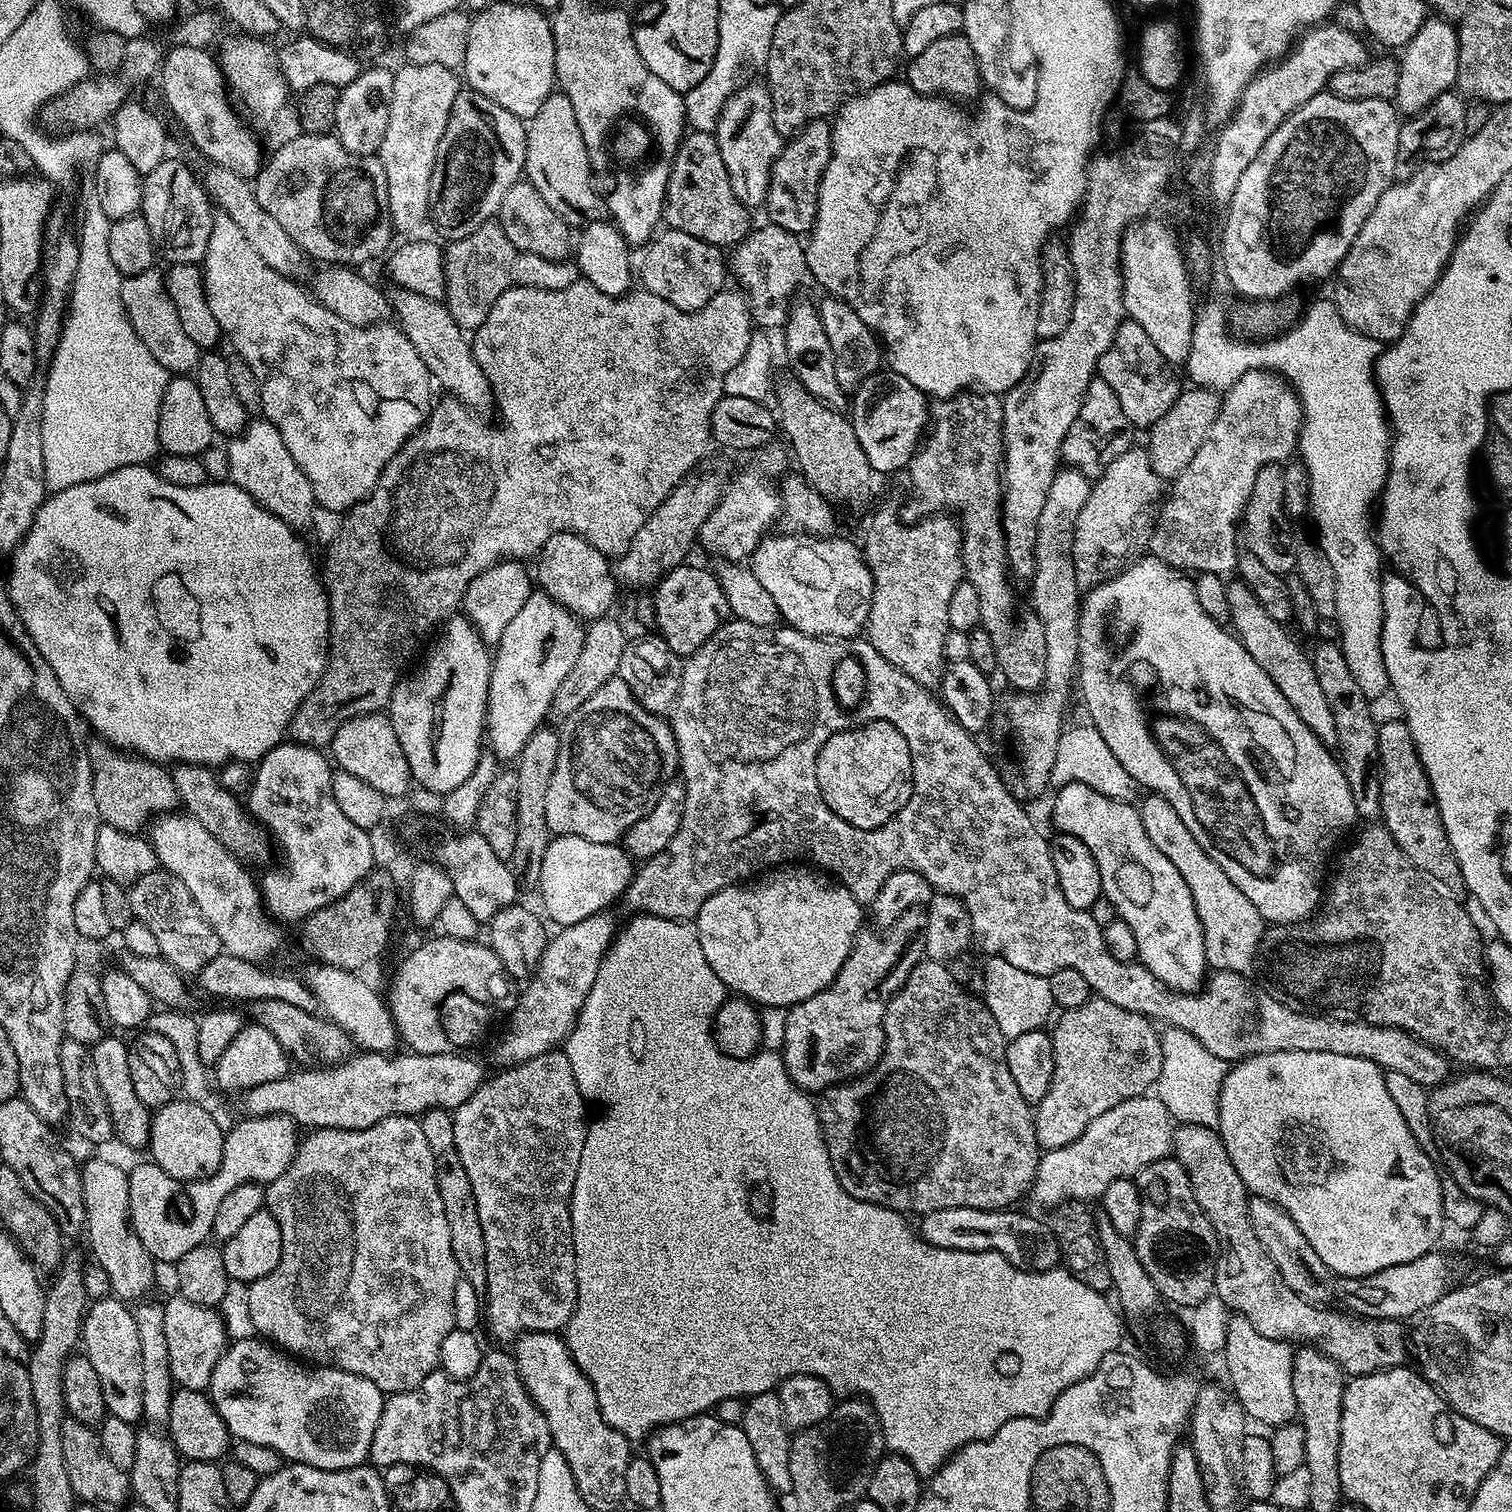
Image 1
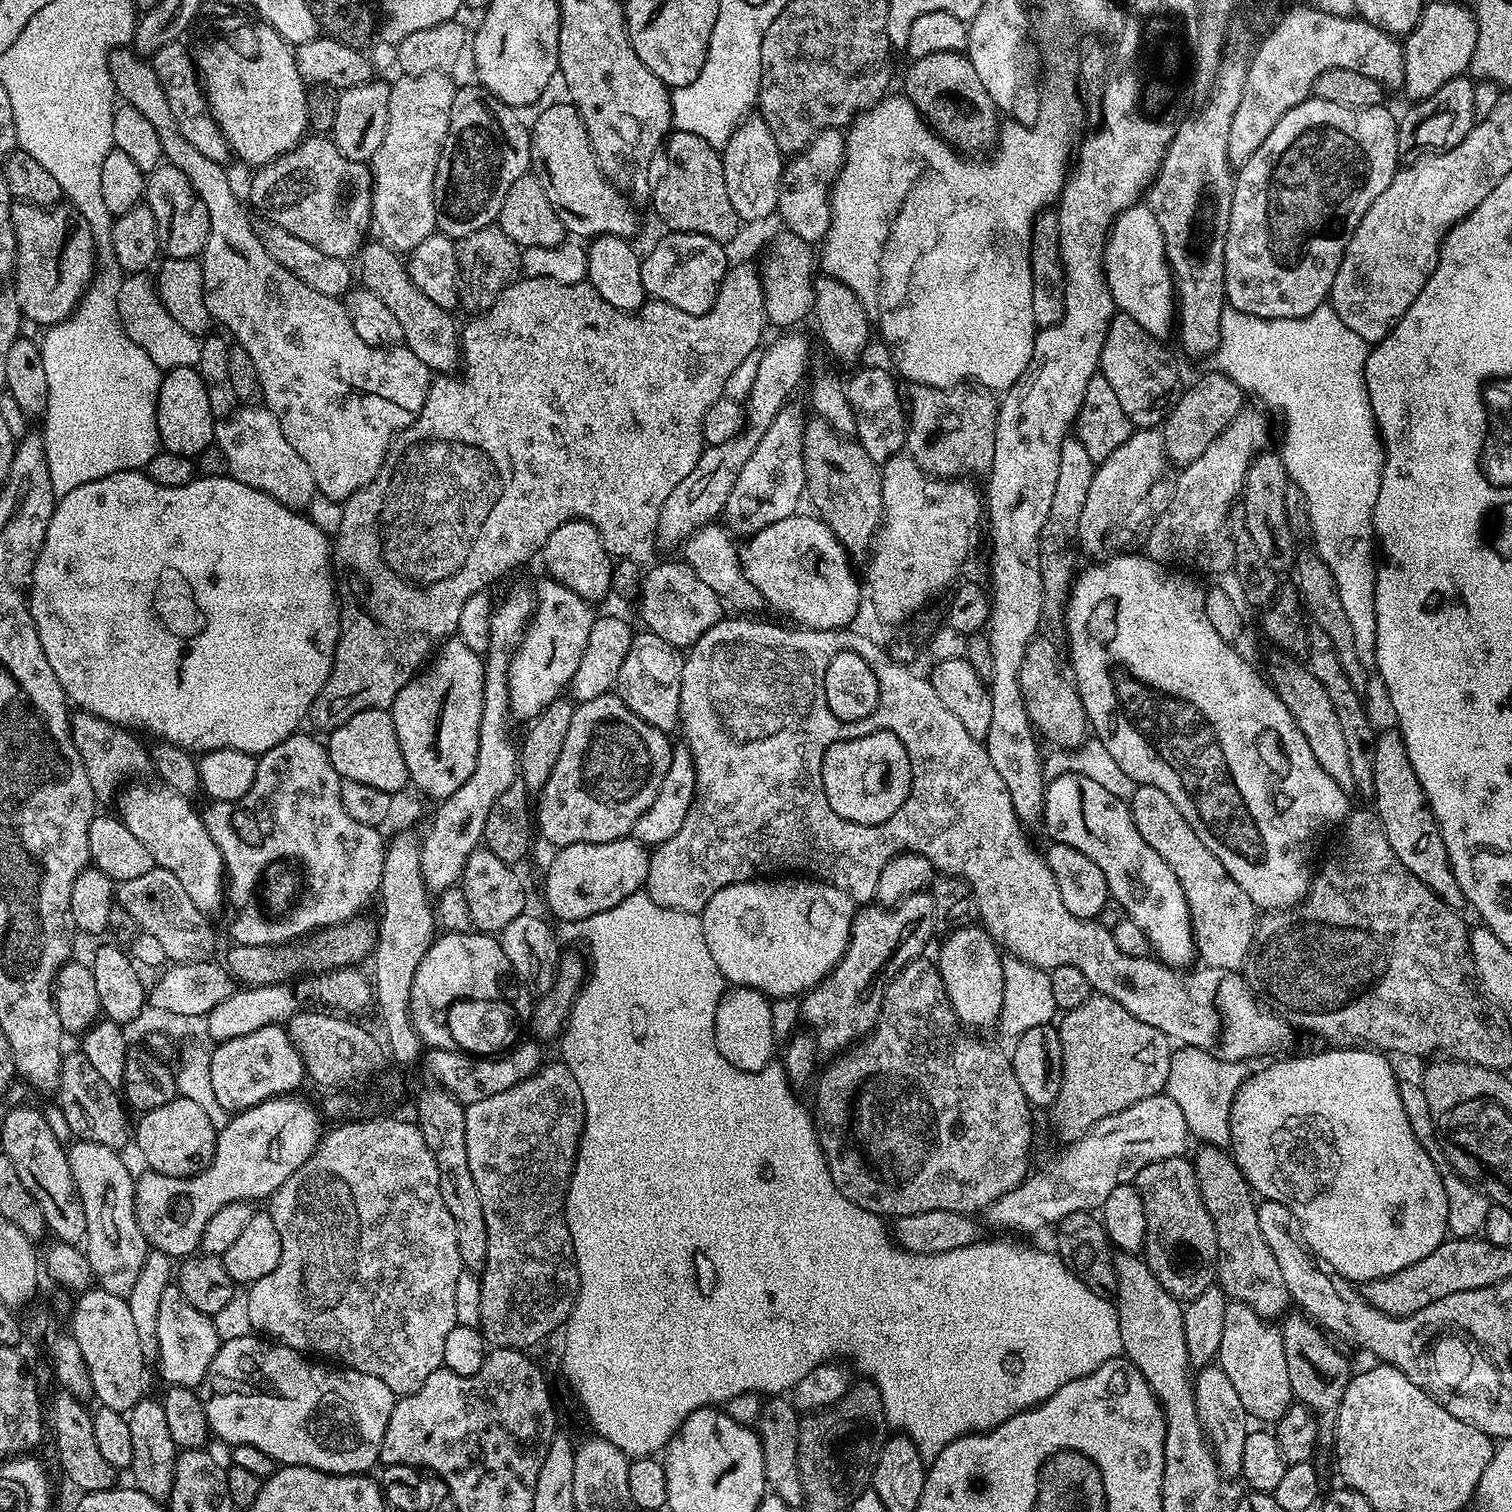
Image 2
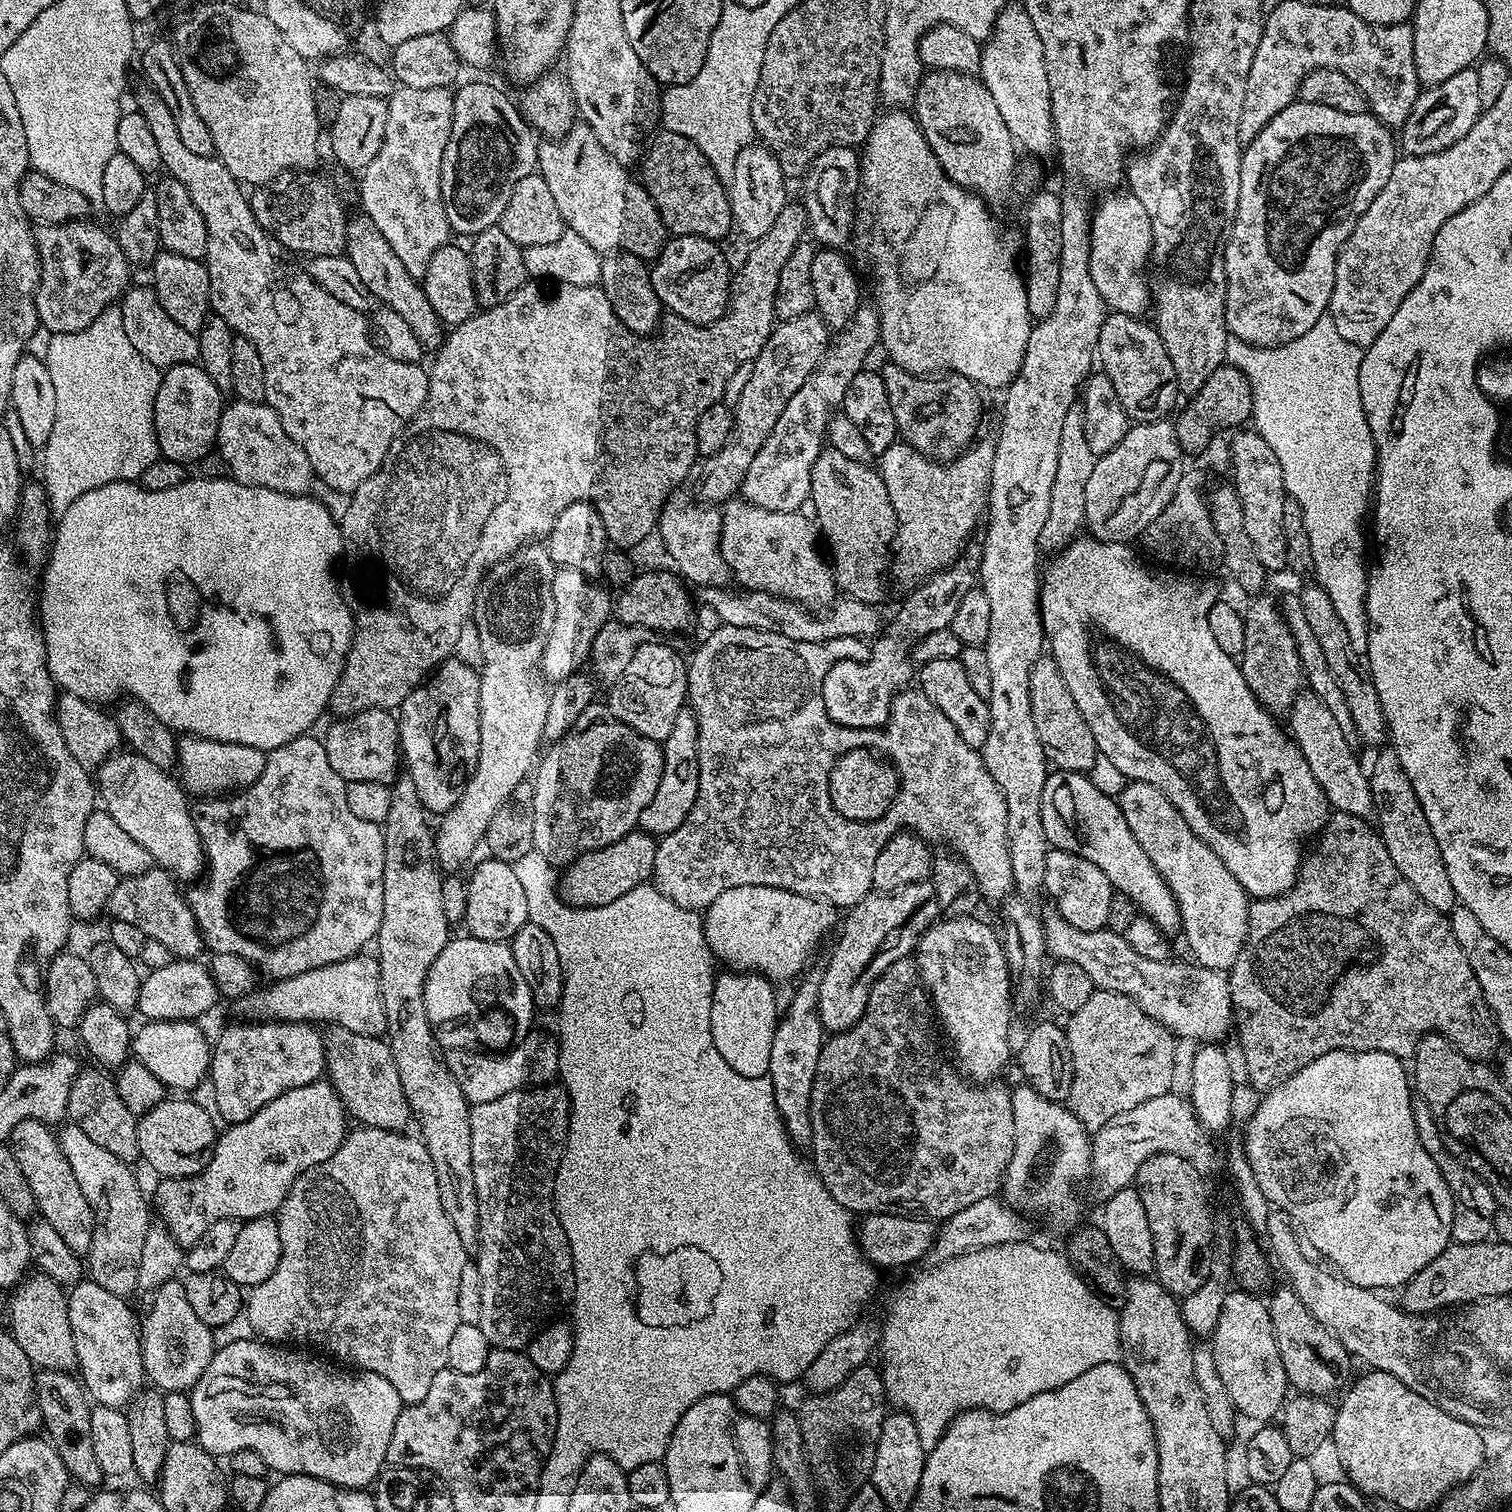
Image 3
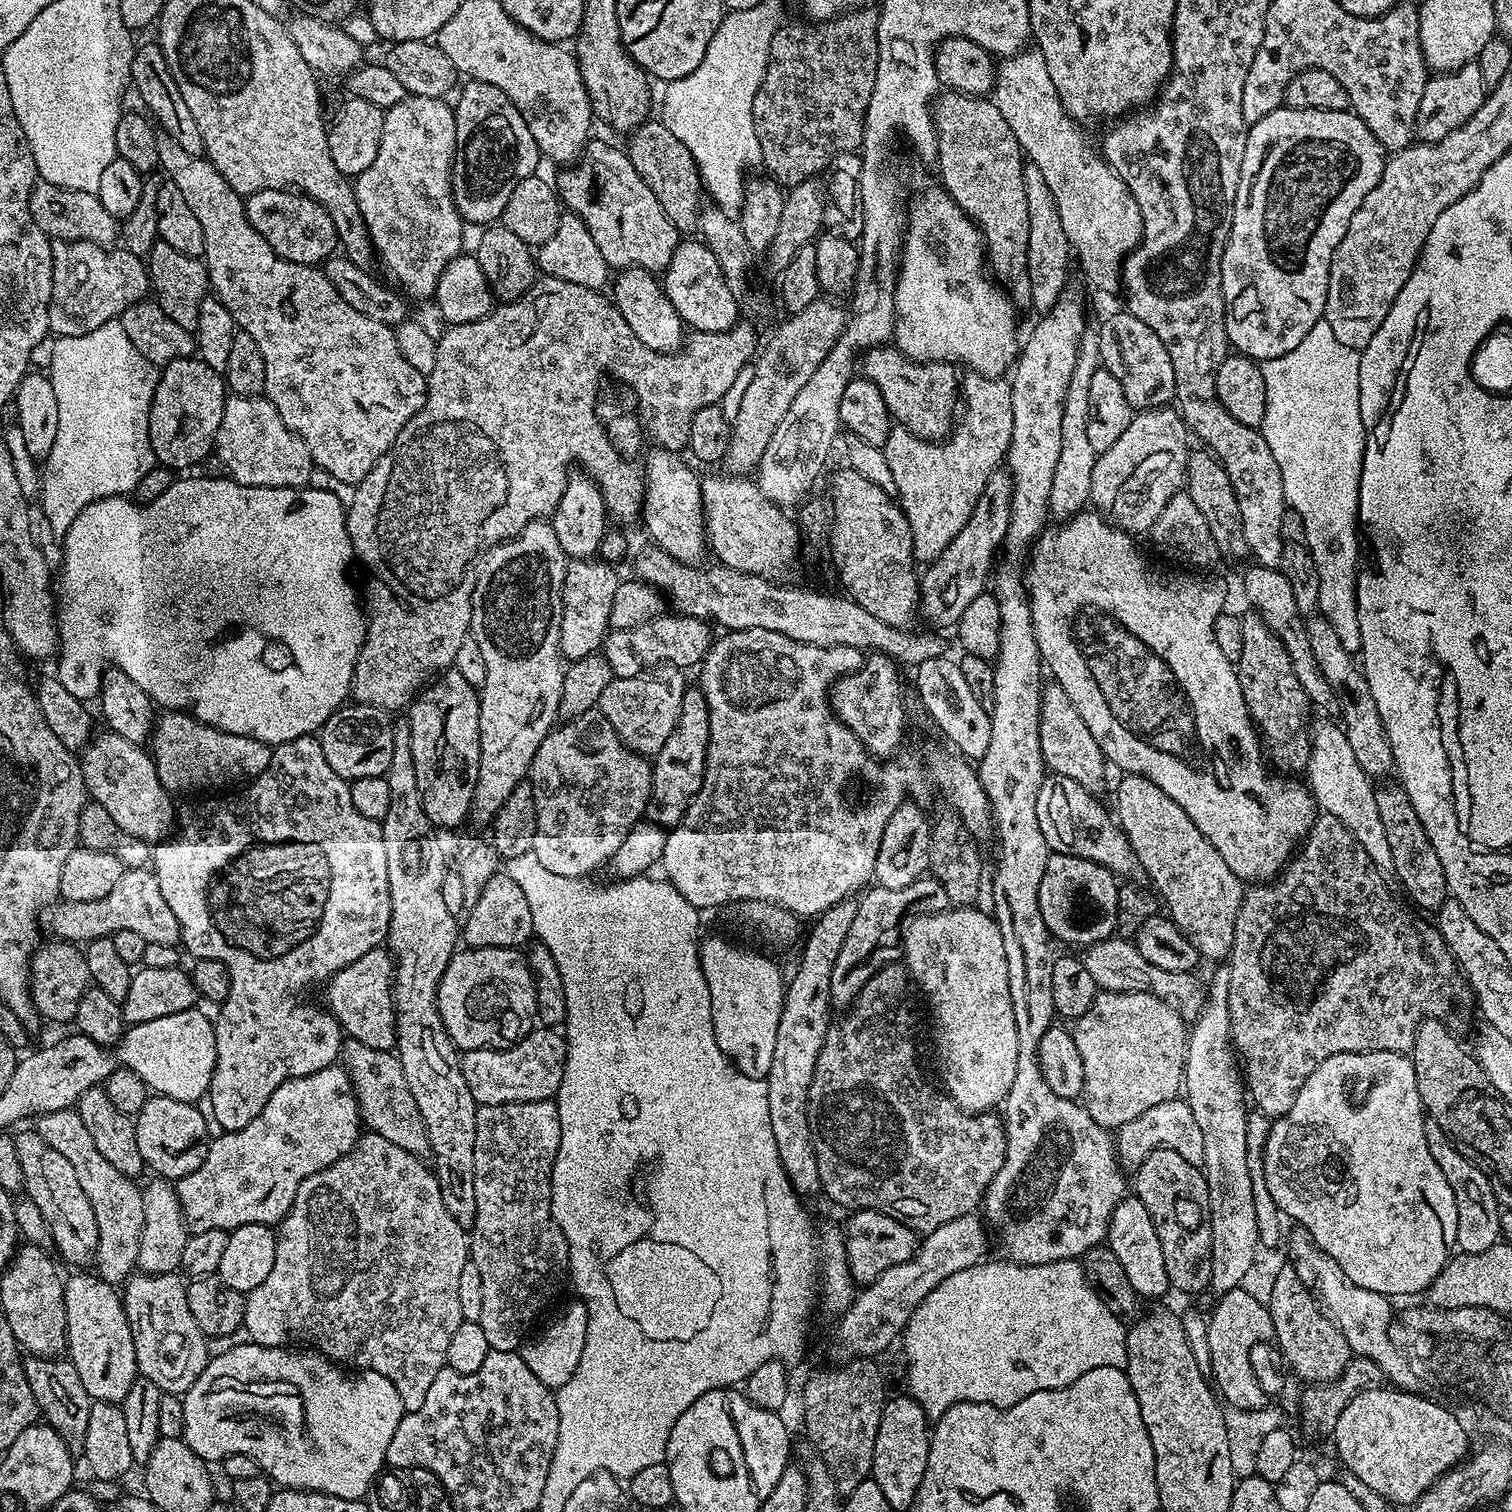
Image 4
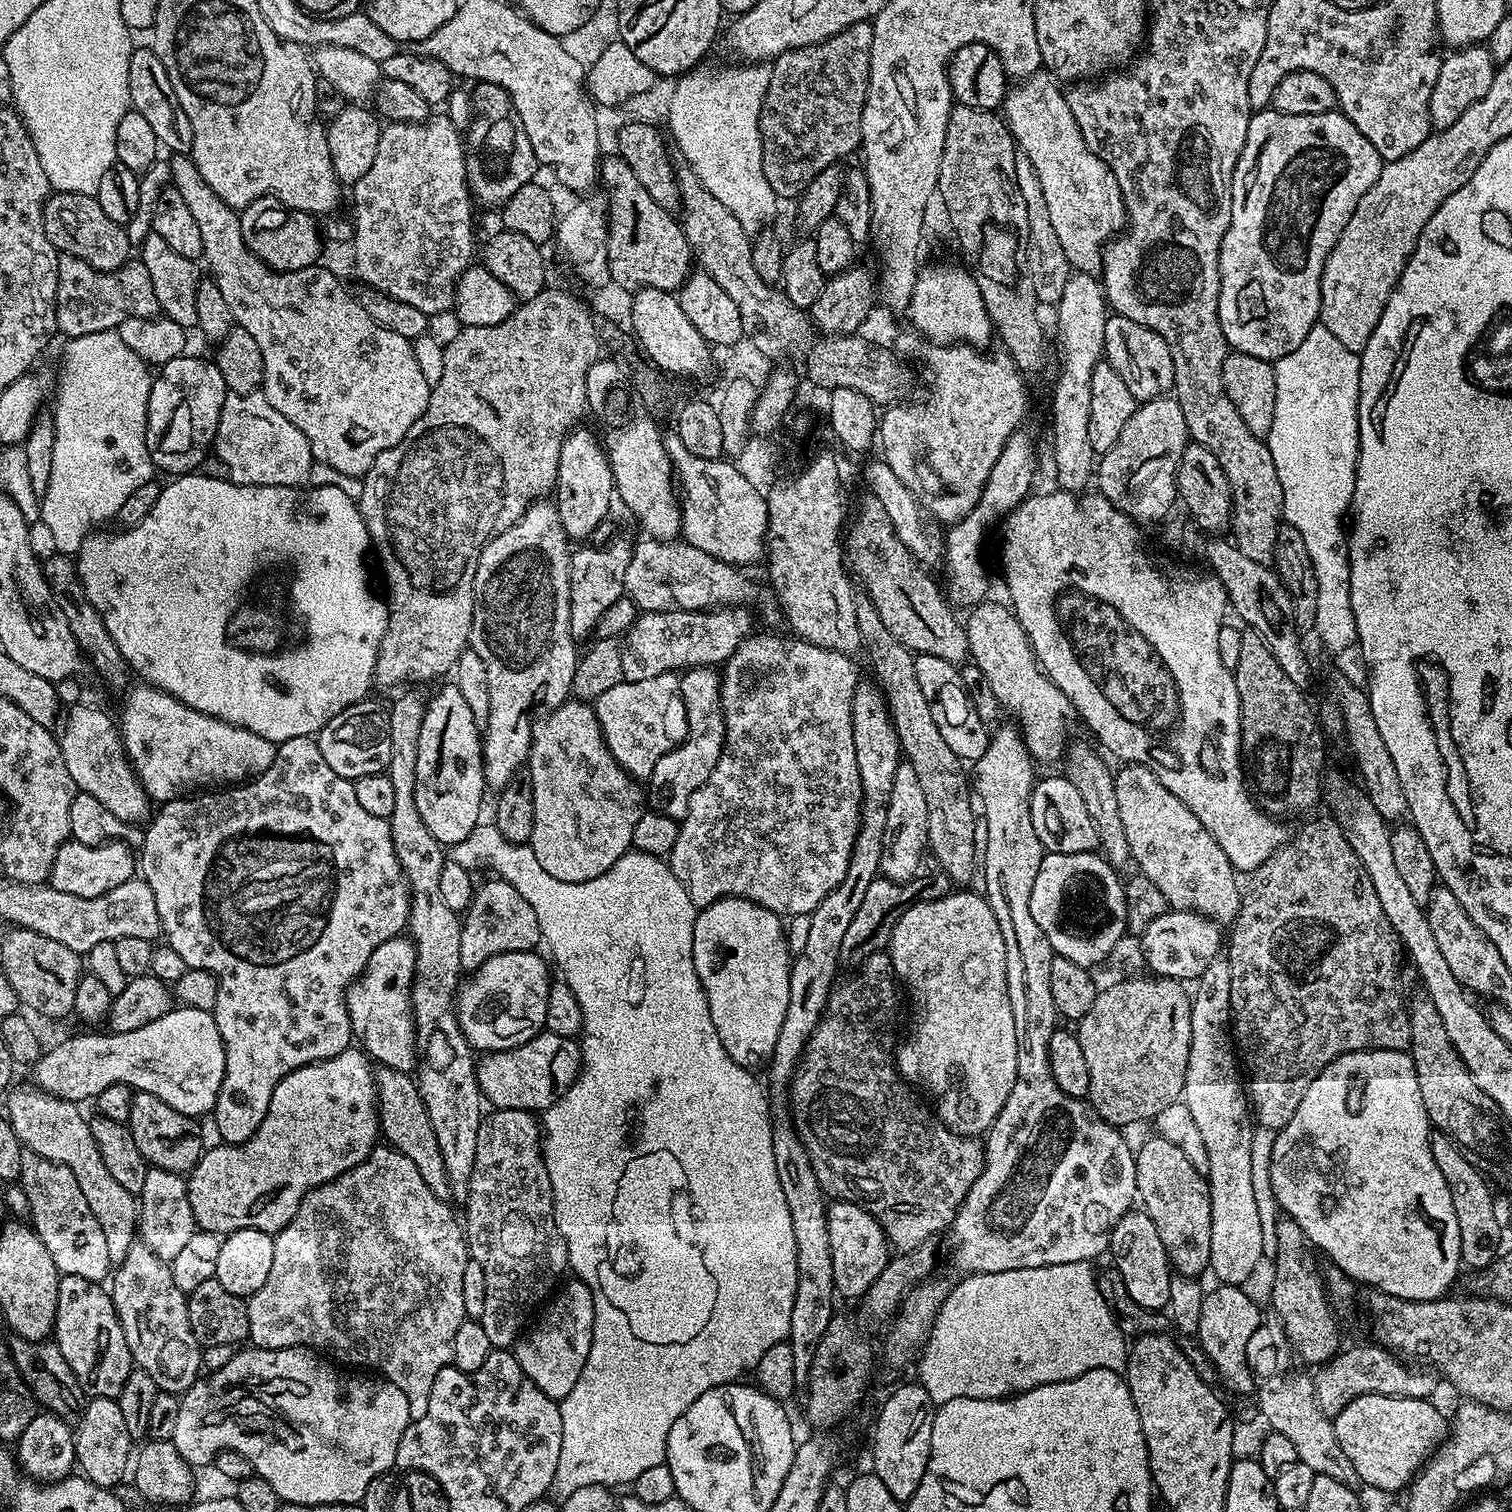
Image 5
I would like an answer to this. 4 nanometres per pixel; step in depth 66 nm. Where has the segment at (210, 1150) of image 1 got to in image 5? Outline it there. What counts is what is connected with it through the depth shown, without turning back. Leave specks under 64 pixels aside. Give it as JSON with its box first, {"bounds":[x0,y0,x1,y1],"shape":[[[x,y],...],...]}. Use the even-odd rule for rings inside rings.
{"bounds":[126,1092,205,1174],"shape":[[[136,1092],[133,1095],[132,1109],[126,1123],[132,1132],[134,1146],[142,1150],[144,1159],[153,1168],[187,1174],[205,1153],[202,1138],[199,1137],[199,1123],[186,1114],[178,1114],[174,1106],[166,1106],[166,1102],[162,1102],[162,1098],[154,1098],[154,1094]]]}

